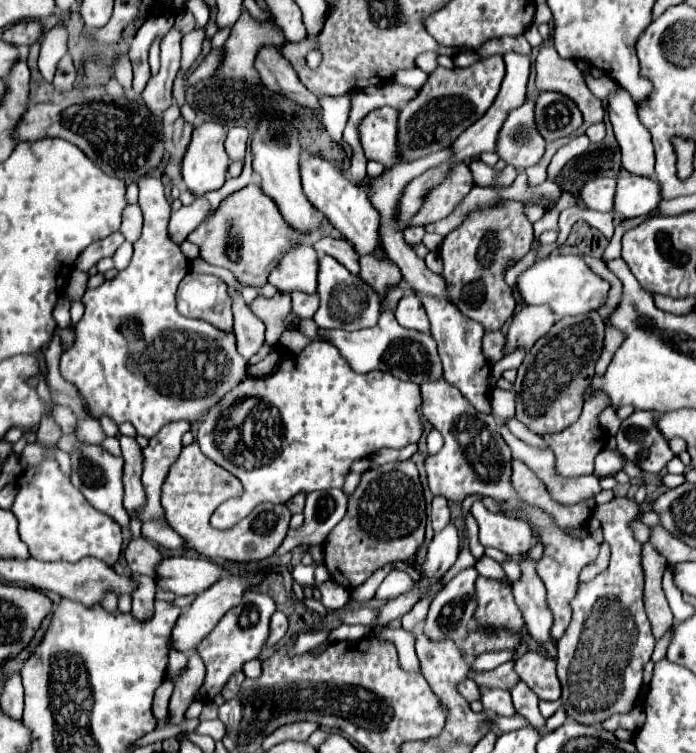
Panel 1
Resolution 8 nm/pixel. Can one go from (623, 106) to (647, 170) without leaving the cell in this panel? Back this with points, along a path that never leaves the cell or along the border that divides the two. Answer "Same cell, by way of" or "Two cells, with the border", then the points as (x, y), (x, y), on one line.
Same cell, by way of (634, 138)

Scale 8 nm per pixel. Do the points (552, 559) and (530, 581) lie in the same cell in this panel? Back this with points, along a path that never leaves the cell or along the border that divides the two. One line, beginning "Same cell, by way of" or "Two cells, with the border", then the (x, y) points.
Two cells, with the border (538, 560), (536, 571), (544, 583), (547, 592), (546, 600), (554, 617), (551, 629), (552, 638)

